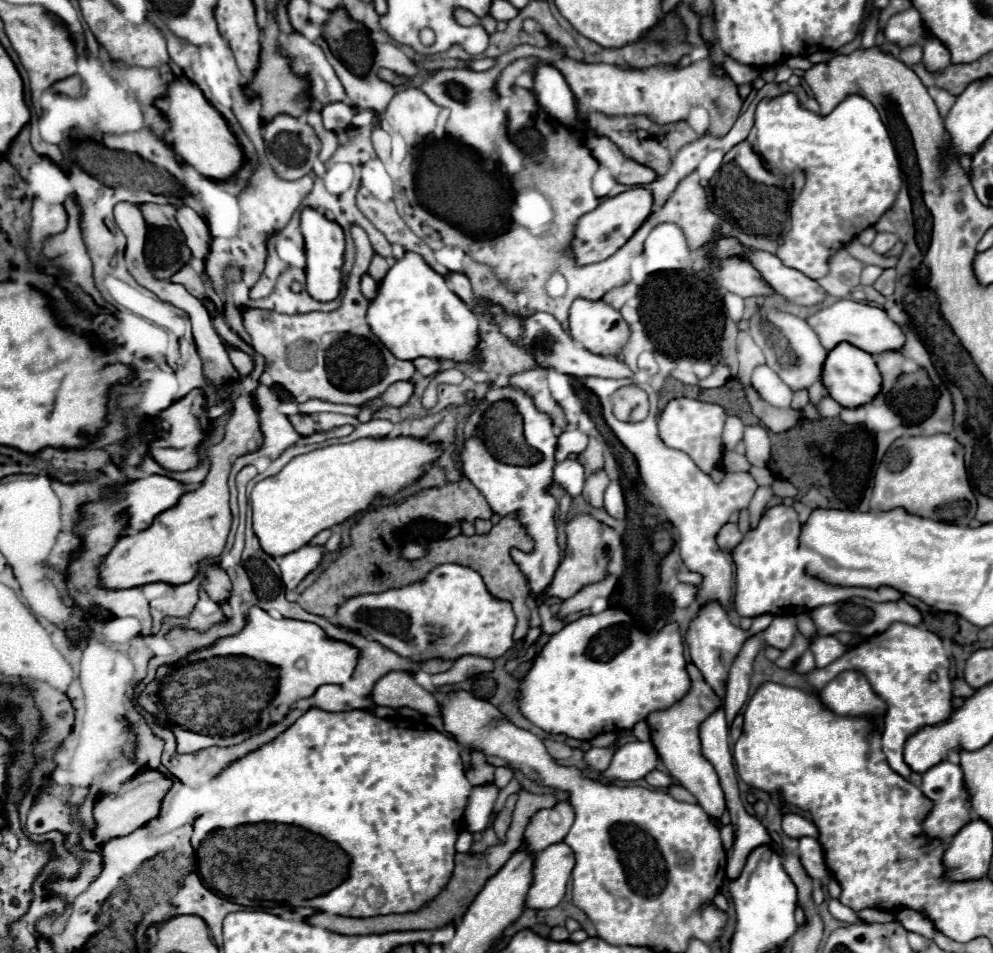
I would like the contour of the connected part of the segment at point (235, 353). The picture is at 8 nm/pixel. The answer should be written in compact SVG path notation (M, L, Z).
M226 344L226 352L228 352L228 356L240 376L248 376L254 370L254 358L250 354L246 354L244 350L230 348L230 344Z

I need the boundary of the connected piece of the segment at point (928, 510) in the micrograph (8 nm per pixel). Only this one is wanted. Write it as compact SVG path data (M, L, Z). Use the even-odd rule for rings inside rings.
M950 434L934 436L902 436L886 452L876 470L876 486L870 508L886 512L890 508L904 508L922 518L936 518L968 526L976 514L974 494L968 486L962 444Z

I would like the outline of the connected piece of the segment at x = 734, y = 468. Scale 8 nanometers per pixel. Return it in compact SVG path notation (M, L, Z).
M726 452L726 456L724 456L724 468L726 468L726 472L746 472L750 468L750 462L742 454Z

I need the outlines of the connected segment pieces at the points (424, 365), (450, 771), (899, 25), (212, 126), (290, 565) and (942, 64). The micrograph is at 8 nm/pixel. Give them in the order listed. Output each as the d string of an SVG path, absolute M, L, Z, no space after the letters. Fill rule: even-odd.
M416 358L412 362L416 366L416 370L422 374L422 376L432 376L440 370L440 362L434 360L434 358Z
M310 708L302 718L298 718L284 734L280 734L274 742L262 746L256 752L250 752L248 756L236 760L234 764L230 764L216 780L218 784L218 794L220 794L220 806L206 814L200 816L194 824L194 836L192 836L192 846L198 846L206 834L210 834L214 828L234 828L234 826L242 826L242 824L258 824L258 822L282 822L282 824L294 824L294 826L302 826L310 832L316 832L320 836L324 836L326 840L332 840L336 844L340 844L340 848L344 848L350 856L352 856L352 864L350 864L350 876L346 882L342 882L338 888L334 888L332 892L306 900L304 906L316 908L320 912L328 912L328 914L340 914L340 916L354 916L354 918L366 918L366 916L384 916L390 912L410 912L410 908L420 908L422 904L426 904L426 900L434 900L434 896L438 896L438 892L442 892L442 884L446 884L446 880L450 880L450 868L454 868L454 852L456 852L456 840L460 830L464 828L464 812L466 812L466 804L468 804L468 796L472 792L472 784L468 782L466 774L464 774L464 764L460 758L460 750L458 750L458 742L454 738L448 738L444 734L440 734L434 728L426 728L424 724L412 724L406 728L400 728L396 724L392 724L390 720L378 718L372 712L366 710L350 710L350 712L326 712L320 708ZM368 888L378 888L382 892L382 900L376 900L374 906L368 904L366 890Z
M914 8L894 14L884 30L884 36L888 42L892 42L900 48L908 48L908 46L922 42L924 40L924 26L922 26L920 14Z
M174 80L162 98L168 106L164 118L170 124L172 150L200 174L212 180L230 180L244 166L244 156L236 136L230 132L226 118L204 98L202 90L192 82Z
M306 544L296 552L290 552L286 556L276 558L280 572L282 572L282 582L286 590L294 590L304 576L308 576L314 568L320 566L322 562L322 546Z
M930 36L924 42L922 50L924 50L922 64L926 64L926 68L930 68L930 72L942 72L942 68L946 68L946 64L950 64L950 52L934 36Z

